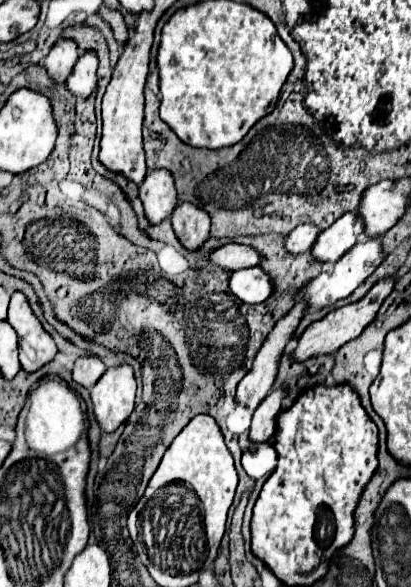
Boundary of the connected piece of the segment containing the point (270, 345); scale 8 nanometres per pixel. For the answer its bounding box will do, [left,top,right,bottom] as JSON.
[235,300,307,410]

